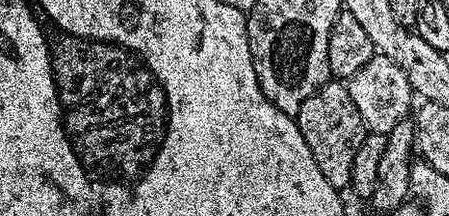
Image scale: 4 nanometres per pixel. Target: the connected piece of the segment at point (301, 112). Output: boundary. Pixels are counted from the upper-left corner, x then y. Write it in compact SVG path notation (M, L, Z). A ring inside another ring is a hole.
M340 81L324 83L302 101L302 109L298 109L294 118L302 137L306 137L306 145L310 145L310 153L314 153L314 161L318 161L318 169L322 169L322 177L337 189L349 186L350 168L354 166L354 157L358 154L358 145L362 145L366 128L354 101L350 101L347 86Z

